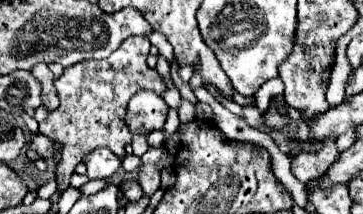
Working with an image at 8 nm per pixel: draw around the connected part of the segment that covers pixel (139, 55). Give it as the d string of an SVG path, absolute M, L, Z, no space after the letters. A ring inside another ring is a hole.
M128 37L110 57L102 61L82 61L78 65L72 65L64 69L64 73L56 79L60 107L52 111L40 127L42 135L64 143L62 157L56 165L56 177L60 177L56 191L64 193L70 187L74 167L88 151L96 147L108 147L116 157L124 159L124 147L132 141L132 135L124 123L130 97L140 89L152 89L158 95L166 91L166 85L162 83L158 71L146 65L148 53L150 41L146 37Z

